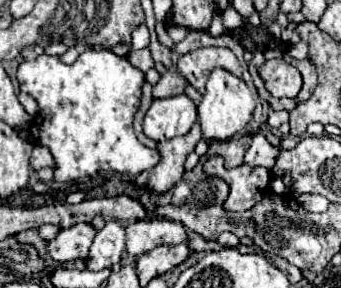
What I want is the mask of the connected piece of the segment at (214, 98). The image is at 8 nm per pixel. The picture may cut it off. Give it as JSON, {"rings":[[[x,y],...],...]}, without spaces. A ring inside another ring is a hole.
{"rings":[[[221,68],[213,70],[207,80],[207,92],[203,94],[203,100],[199,104],[199,126],[201,126],[203,138],[219,140],[219,142],[231,140],[237,132],[241,132],[251,122],[253,110],[255,110],[255,98],[249,86],[241,78],[229,74],[227,70],[221,70]]]}

